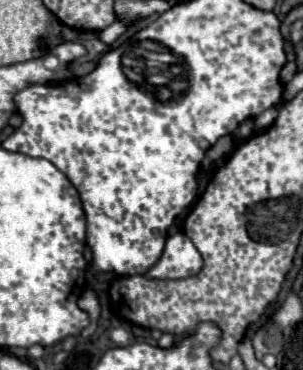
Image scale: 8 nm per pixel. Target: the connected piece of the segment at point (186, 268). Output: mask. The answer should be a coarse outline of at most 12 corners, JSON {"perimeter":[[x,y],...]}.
{"perimeter":[[175,233],[167,239],[151,279],[183,279],[203,269],[195,245]]}

